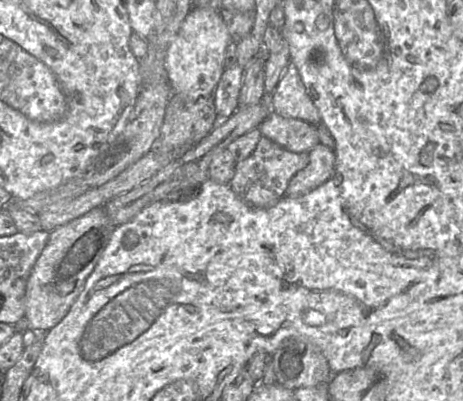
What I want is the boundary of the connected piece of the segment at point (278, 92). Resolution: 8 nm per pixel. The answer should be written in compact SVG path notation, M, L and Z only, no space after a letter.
M289 62L275 90L271 93L272 111L317 126L321 115L310 98L296 66Z

